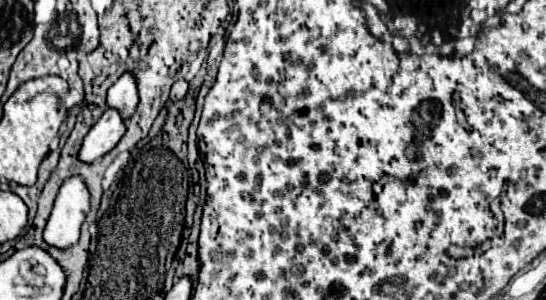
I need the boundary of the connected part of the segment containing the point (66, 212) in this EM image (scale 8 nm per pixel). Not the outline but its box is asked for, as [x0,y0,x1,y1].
[44,175,90,249]

